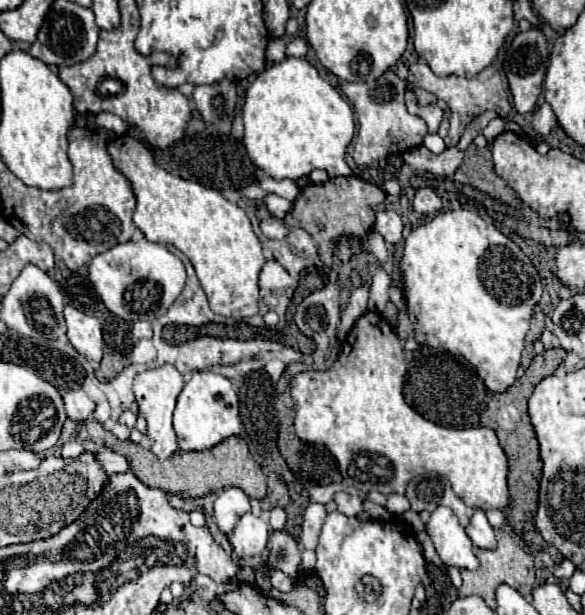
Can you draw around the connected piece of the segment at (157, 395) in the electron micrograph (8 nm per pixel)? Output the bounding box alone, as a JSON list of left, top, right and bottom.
[133,364,185,460]

